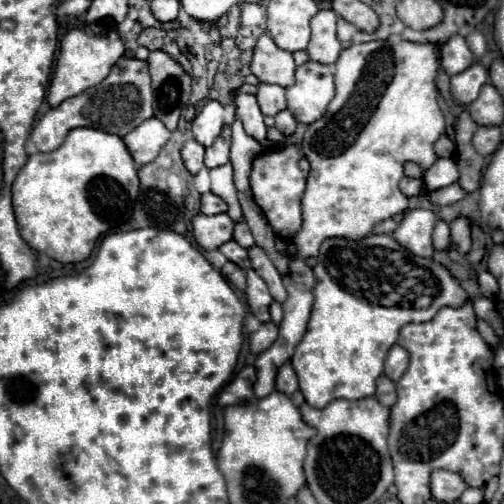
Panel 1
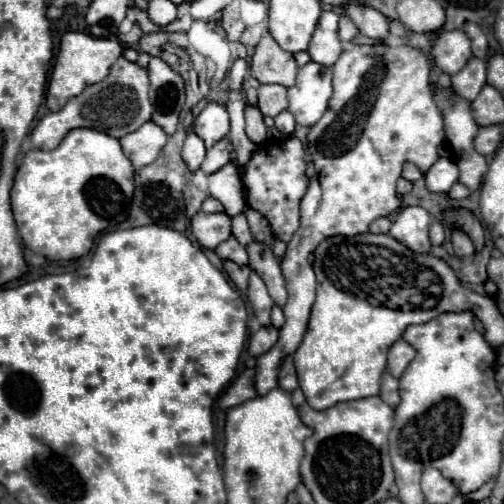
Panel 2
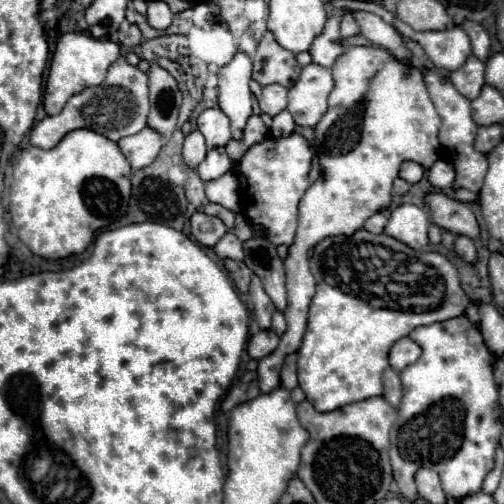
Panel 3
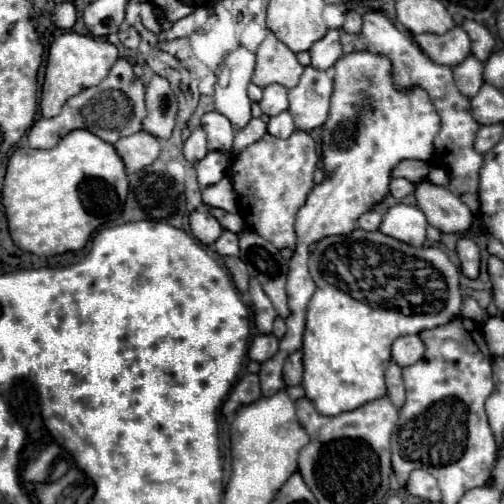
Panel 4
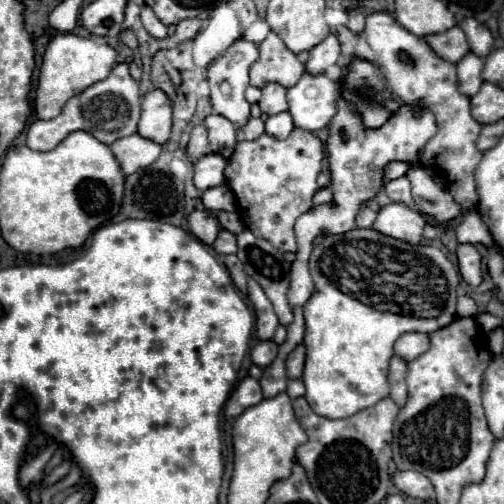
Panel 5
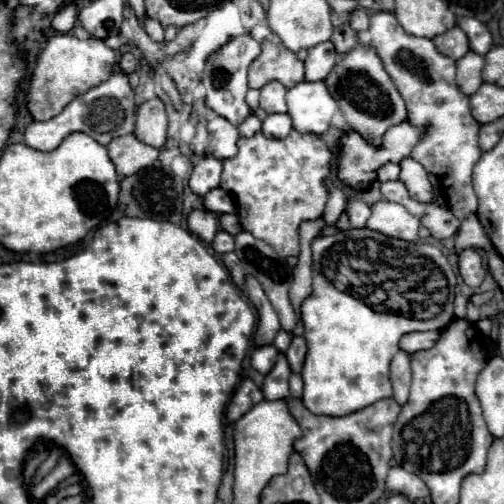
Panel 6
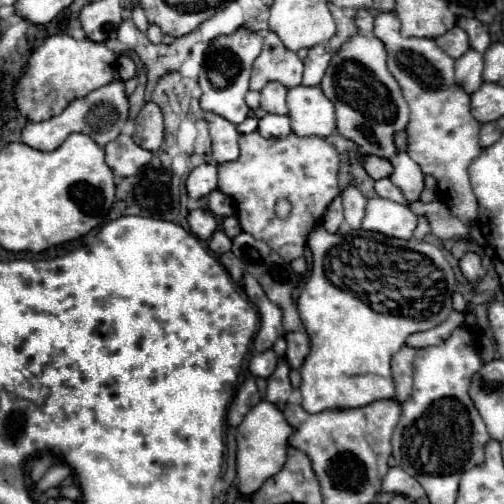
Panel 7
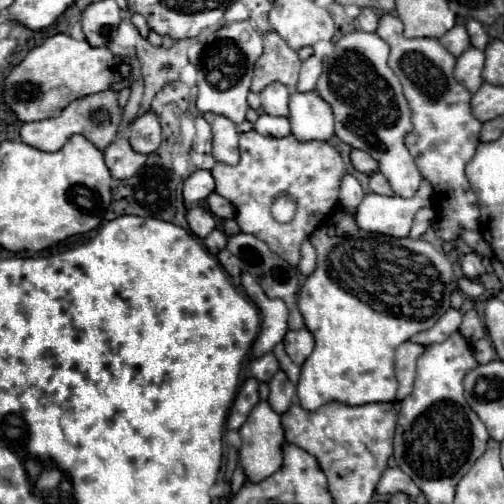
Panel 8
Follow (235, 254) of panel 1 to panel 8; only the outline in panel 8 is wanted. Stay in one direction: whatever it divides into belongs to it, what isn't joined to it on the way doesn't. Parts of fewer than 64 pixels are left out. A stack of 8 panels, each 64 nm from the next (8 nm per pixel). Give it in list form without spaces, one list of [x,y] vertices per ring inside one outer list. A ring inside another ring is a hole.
[[[212,230],[212,232],[208,234],[208,238],[204,240],[204,244],[206,244],[206,248],[208,248],[210,254],[218,254],[220,250],[226,248],[228,238],[226,238],[226,234],[224,234],[222,230]]]

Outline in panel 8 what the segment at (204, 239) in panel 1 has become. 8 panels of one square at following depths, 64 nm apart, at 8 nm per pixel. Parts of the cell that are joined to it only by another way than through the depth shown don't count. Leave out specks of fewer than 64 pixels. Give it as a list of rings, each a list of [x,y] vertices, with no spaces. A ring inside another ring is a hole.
[[[192,208],[192,210],[188,210],[186,220],[188,220],[188,226],[190,226],[192,234],[198,236],[200,240],[204,240],[216,228],[216,218],[206,208]]]

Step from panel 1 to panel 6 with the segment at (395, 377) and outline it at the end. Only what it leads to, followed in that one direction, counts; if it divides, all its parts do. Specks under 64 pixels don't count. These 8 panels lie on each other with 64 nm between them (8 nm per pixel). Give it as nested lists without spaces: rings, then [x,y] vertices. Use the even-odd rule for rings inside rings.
[[[438,330],[436,332],[410,332],[410,334],[402,336],[400,350],[408,352],[412,356],[412,354],[416,354],[420,350],[432,348],[436,340],[438,340]]]

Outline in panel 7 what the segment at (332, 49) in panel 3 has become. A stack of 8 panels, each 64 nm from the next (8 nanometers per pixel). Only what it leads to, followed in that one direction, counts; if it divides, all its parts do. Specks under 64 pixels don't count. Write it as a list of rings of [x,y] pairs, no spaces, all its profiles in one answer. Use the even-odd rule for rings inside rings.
[[[312,48],[308,52],[308,58],[304,60],[304,80],[302,80],[302,84],[304,86],[316,86],[316,84],[320,84],[320,80],[324,78],[326,68],[330,64],[330,60],[332,60],[332,52],[328,48],[322,50],[322,52],[318,52],[316,48]]]

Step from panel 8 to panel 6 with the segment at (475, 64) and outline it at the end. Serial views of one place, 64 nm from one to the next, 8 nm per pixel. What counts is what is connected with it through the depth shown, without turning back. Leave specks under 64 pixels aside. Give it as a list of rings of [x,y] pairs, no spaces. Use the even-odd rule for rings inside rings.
[[[468,52],[456,62],[456,84],[464,94],[474,94],[482,84],[484,58],[476,52]]]

